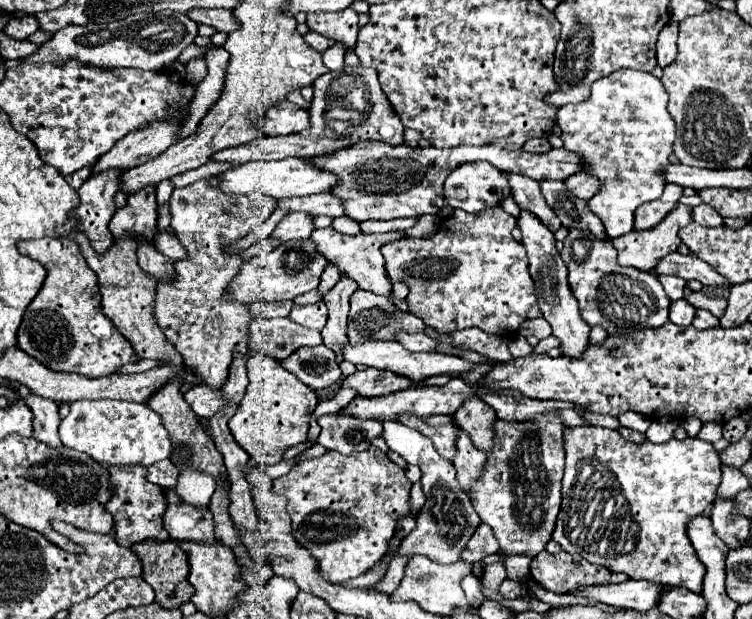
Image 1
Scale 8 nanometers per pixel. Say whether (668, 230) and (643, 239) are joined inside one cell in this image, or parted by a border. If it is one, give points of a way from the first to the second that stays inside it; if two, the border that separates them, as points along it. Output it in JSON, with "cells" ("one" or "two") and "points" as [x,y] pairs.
{"cells":"one","points":[[656,234]]}

